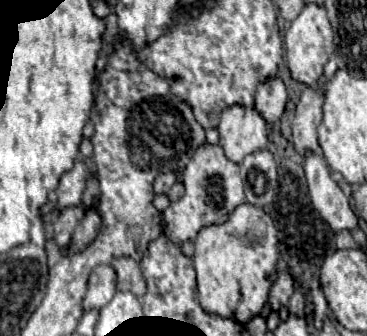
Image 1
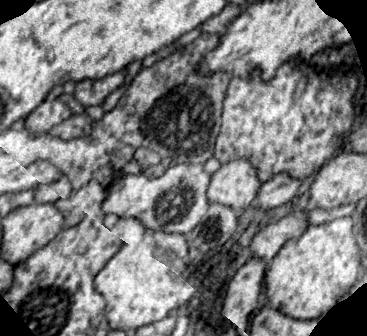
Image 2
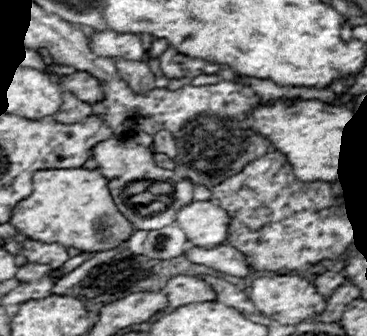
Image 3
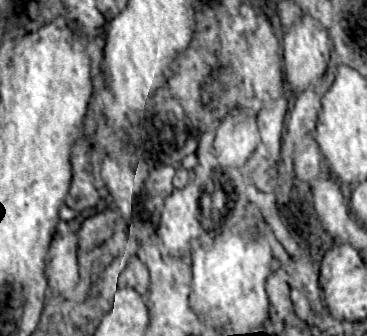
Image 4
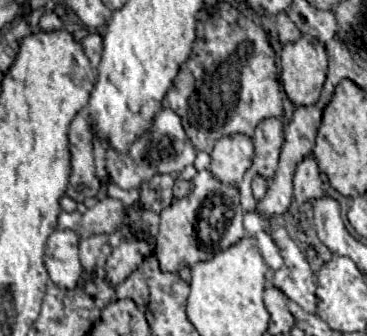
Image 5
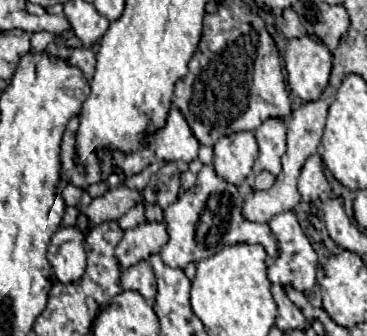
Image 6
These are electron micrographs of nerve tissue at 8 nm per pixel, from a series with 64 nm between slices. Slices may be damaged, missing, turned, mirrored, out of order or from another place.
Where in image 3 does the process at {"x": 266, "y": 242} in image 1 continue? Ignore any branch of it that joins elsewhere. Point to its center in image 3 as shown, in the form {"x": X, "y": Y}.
{"x": 72, "y": 208}

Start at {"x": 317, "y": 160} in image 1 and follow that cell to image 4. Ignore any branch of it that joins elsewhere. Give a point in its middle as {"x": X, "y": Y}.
{"x": 328, "y": 200}

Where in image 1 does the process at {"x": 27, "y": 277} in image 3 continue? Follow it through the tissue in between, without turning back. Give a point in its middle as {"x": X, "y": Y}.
{"x": 296, "y": 306}

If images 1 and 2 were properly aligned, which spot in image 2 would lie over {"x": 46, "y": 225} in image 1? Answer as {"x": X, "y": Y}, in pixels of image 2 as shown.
{"x": 42, "y": 94}

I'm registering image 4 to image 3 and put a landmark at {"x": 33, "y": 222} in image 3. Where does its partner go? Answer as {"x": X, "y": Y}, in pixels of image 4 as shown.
{"x": 249, "y": 304}

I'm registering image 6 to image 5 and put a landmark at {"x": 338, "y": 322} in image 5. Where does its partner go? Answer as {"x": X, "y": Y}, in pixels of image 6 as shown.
{"x": 344, "y": 312}

